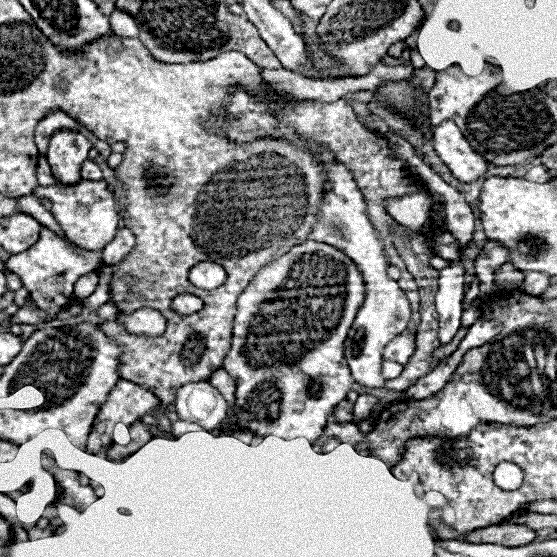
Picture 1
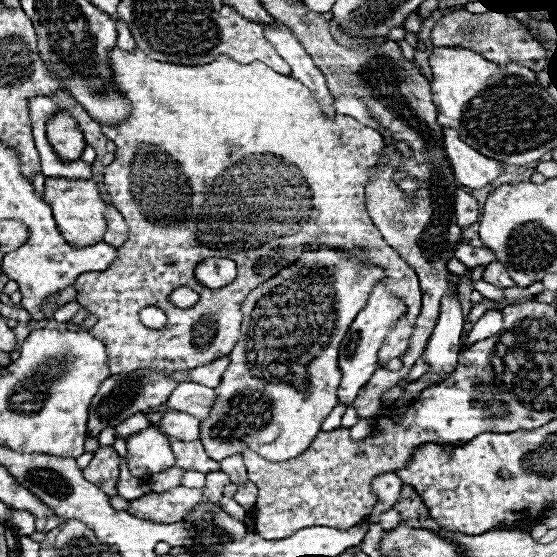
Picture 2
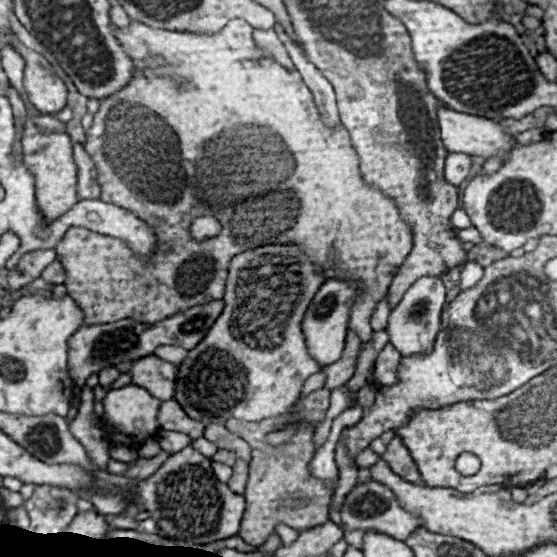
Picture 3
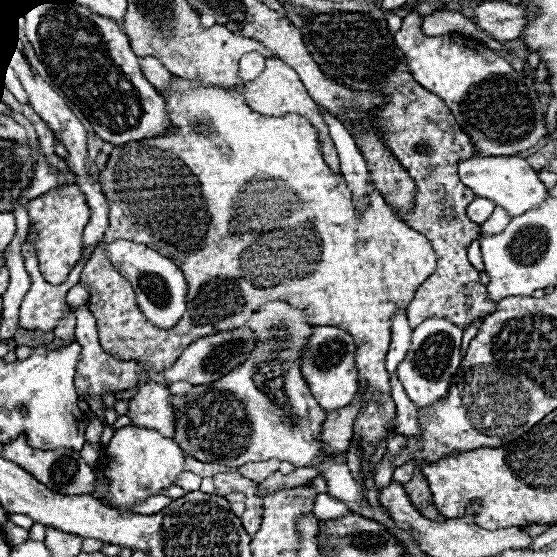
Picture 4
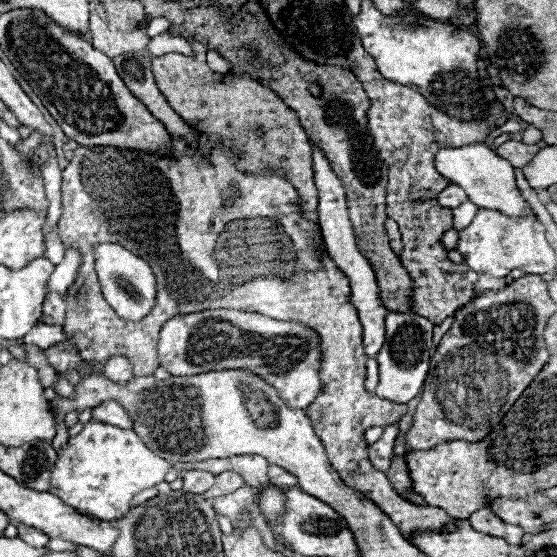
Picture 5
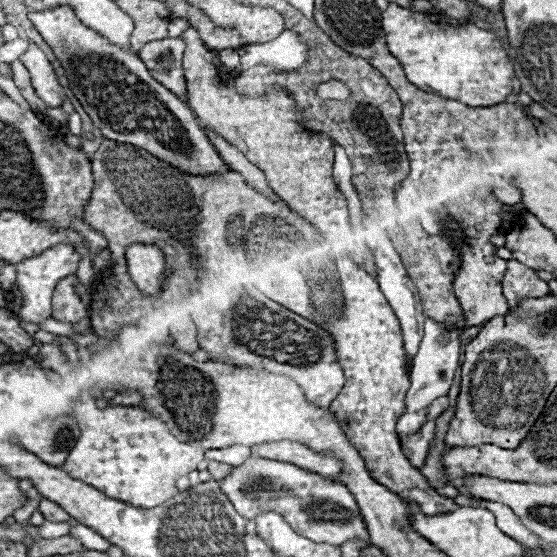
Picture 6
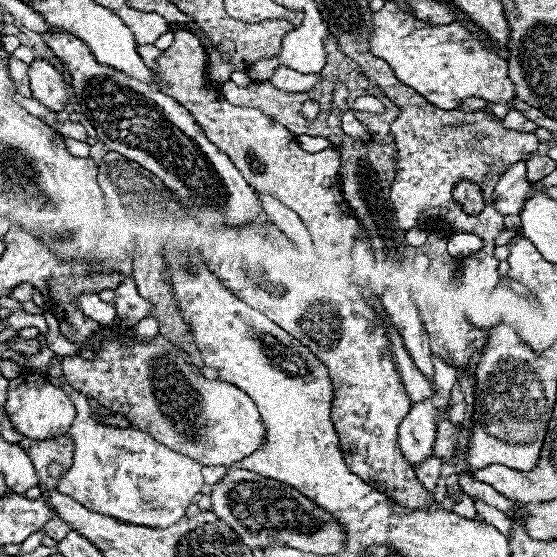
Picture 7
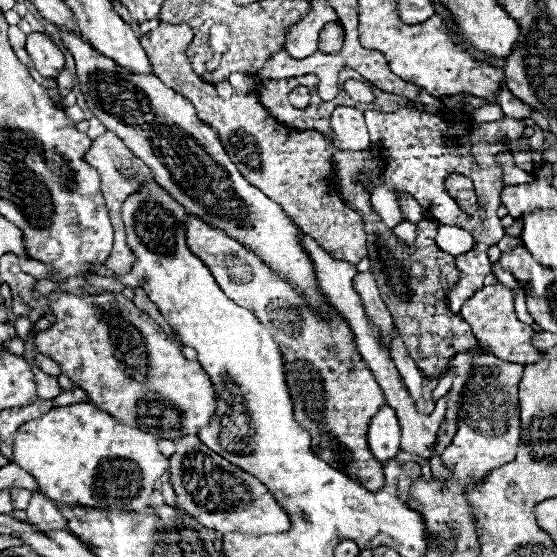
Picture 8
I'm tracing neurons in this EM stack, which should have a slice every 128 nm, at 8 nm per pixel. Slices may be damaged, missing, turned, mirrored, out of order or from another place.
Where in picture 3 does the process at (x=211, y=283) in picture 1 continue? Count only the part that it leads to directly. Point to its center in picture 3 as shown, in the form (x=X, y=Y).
(x=205, y=228)

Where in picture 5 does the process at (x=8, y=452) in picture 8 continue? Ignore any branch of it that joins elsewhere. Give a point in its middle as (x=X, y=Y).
(x=31, y=465)

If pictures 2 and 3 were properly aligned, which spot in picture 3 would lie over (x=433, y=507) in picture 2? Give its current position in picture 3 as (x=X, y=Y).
(x=418, y=467)

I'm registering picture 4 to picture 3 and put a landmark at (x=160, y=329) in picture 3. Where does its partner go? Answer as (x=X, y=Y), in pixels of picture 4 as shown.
(x=176, y=368)

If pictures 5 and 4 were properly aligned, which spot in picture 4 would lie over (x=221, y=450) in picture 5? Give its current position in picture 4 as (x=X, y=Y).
(x=247, y=457)

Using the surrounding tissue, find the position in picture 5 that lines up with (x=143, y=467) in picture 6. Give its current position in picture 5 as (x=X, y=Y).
(x=115, y=482)

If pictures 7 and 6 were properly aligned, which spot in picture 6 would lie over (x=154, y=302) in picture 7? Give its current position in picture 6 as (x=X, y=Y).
(x=138, y=290)

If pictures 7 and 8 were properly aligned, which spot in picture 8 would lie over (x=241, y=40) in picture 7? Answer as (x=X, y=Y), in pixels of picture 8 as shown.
(x=237, y=25)

